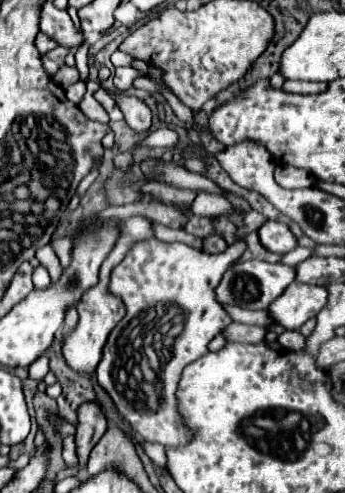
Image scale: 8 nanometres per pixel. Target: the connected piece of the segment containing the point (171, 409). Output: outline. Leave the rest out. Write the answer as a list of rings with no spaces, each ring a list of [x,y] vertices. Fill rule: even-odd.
[[[244,237],[218,255],[208,255],[184,243],[164,243],[160,239],[150,239],[136,243],[128,251],[124,261],[112,269],[110,291],[124,301],[128,313],[110,333],[102,351],[102,361],[98,363],[96,369],[96,377],[98,383],[112,397],[118,413],[132,425],[132,429],[144,441],[160,443],[164,447],[184,447],[194,439],[194,431],[184,423],[178,411],[178,397],[176,397],[178,381],[186,363],[202,357],[202,353],[208,351],[208,343],[230,325],[232,317],[226,313],[222,305],[218,305],[214,297],[214,287],[222,279],[222,273],[244,251],[246,251]]]

